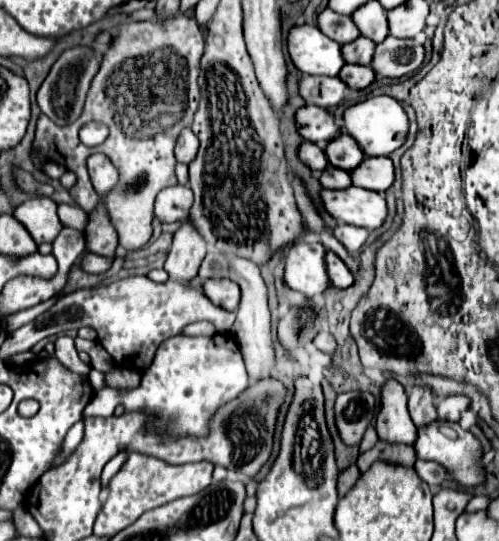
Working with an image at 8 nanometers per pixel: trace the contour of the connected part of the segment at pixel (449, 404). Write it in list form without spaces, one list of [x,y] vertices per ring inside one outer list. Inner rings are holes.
[[[447,396],[437,402],[437,420],[459,420],[459,414],[469,408],[469,398],[465,396]]]

